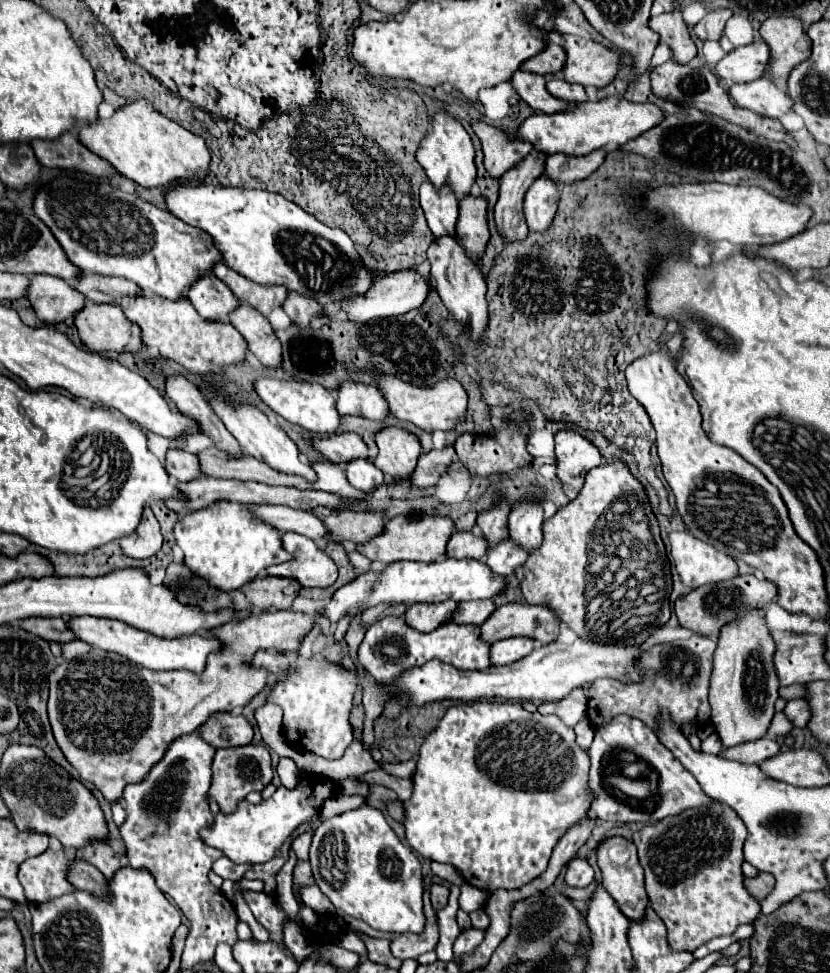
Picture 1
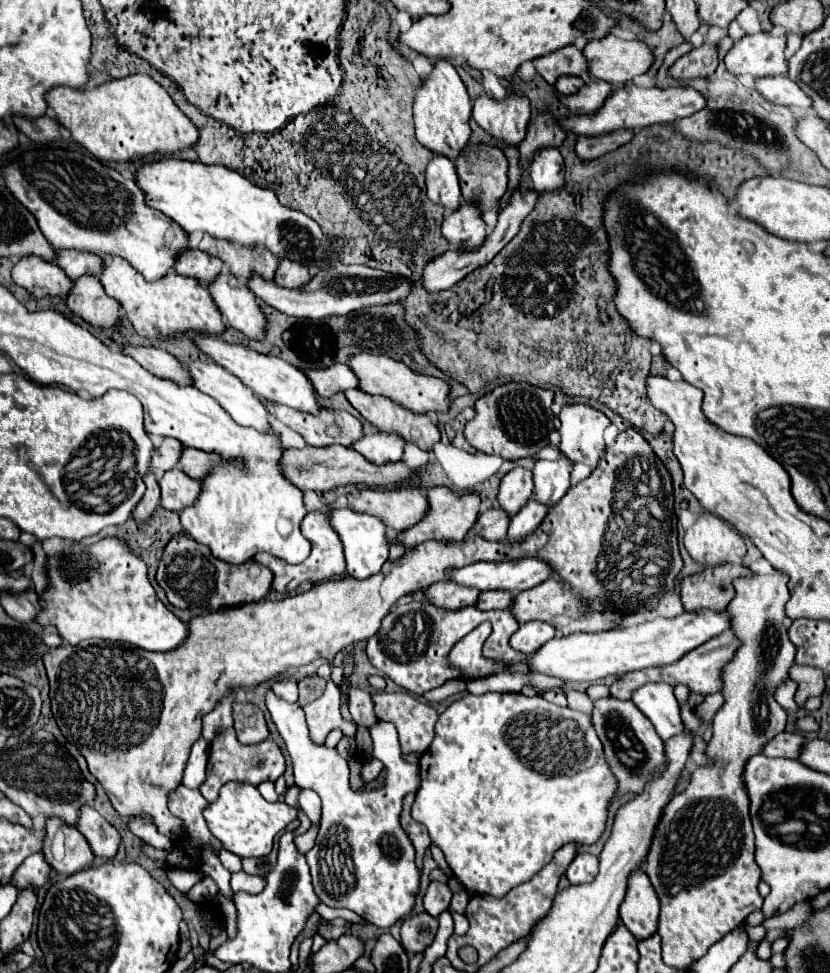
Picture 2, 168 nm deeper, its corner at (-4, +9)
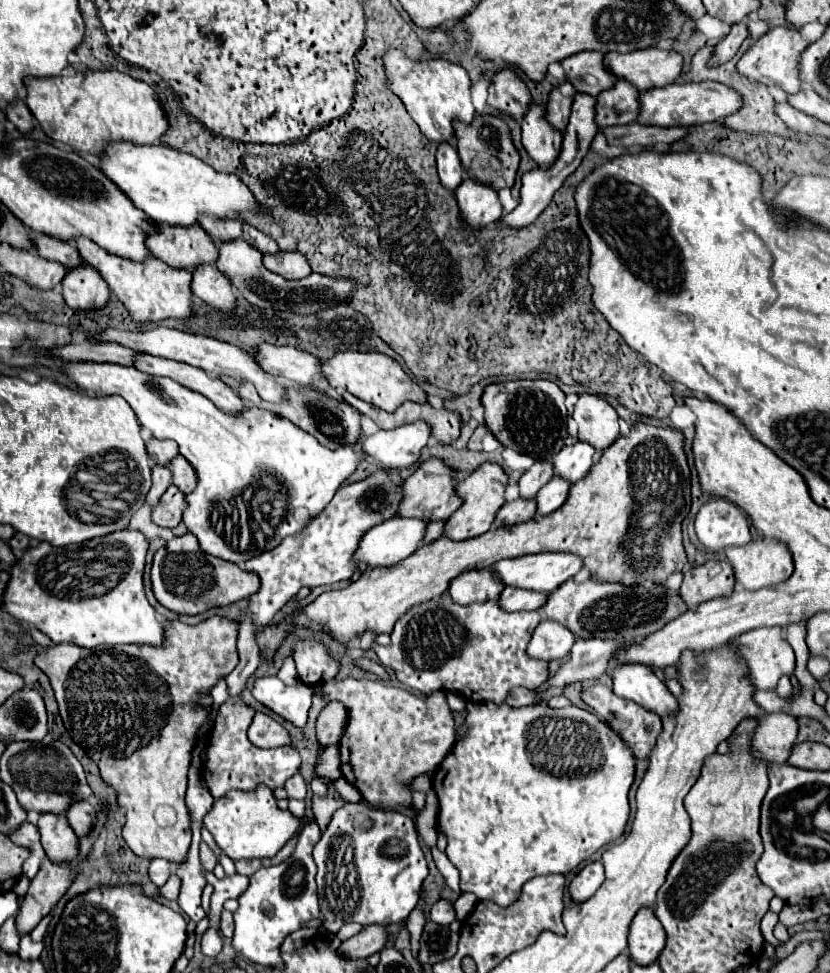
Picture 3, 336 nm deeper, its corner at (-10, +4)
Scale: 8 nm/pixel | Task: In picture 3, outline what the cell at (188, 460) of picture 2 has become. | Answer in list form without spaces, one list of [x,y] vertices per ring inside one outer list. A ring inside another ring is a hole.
[[[175,456],[169,464],[171,474],[173,474],[173,484],[181,490],[181,492],[191,492],[191,488],[195,488],[195,472],[193,468],[187,464],[187,460],[183,460],[183,456]]]

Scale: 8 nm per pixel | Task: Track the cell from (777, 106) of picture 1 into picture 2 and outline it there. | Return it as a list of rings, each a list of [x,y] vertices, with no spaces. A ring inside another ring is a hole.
[[[787,75],[755,79],[755,91],[775,105],[785,107],[811,107],[811,99]]]

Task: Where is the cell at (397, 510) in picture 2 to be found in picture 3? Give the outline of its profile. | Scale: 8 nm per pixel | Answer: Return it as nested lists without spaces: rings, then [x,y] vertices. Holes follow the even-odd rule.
[[[429,458],[429,460],[425,460],[425,462],[421,464],[421,468],[419,468],[413,476],[409,476],[409,478],[405,480],[405,498],[403,498],[403,502],[401,502],[399,516],[407,516],[407,518],[419,518],[419,516],[423,516],[423,520],[427,520],[427,522],[447,520],[447,518],[451,518],[451,514],[453,514],[461,504],[463,504],[463,500],[461,500],[461,496],[457,494],[455,484],[451,482],[451,468],[449,468],[441,458]]]

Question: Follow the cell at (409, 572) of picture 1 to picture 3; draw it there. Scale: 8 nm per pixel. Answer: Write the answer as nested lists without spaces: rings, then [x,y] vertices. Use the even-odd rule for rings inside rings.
[[[543,552],[529,554],[521,558],[501,560],[491,570],[495,570],[503,584],[535,590],[553,592],[565,580],[573,578],[583,568],[583,558],[571,552]]]

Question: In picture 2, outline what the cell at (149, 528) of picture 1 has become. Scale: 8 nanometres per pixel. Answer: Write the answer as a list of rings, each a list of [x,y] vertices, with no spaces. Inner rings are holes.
[[[149,471],[149,475],[145,475],[145,485],[147,485],[147,491],[133,511],[133,519],[139,525],[145,525],[159,507],[159,483],[157,483],[157,477],[153,471]]]

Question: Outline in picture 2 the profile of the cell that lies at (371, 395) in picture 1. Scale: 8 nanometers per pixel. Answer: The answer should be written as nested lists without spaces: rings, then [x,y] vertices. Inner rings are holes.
[[[335,363],[327,369],[305,371],[305,373],[313,381],[313,385],[315,385],[315,389],[321,397],[333,397],[335,393],[345,393],[347,389],[357,389],[359,387],[357,375],[347,365]]]

